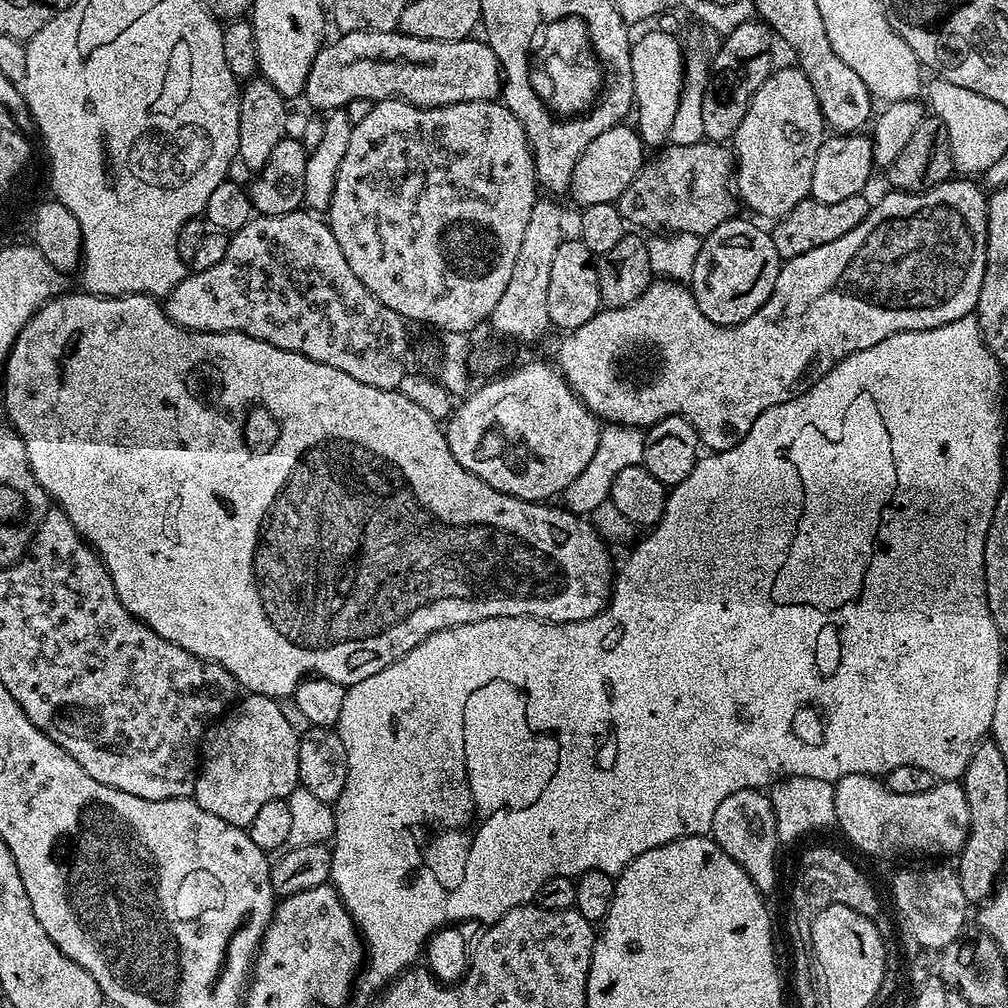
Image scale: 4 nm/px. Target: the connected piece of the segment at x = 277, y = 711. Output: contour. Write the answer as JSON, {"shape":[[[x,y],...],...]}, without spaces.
{"shape":[[[259,694],[245,697],[205,732],[194,793],[195,802],[202,810],[210,810],[210,814],[242,829],[258,818],[262,806],[275,805],[276,800],[287,801],[300,783],[300,736],[286,722],[280,700]]]}

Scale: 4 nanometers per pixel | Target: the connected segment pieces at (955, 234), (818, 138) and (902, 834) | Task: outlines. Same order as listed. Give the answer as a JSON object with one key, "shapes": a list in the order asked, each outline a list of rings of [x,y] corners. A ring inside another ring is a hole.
{"shapes":[[[[949,178],[944,181],[943,184],[934,186],[928,189],[926,192],[901,192],[899,190],[889,191],[889,196],[884,196],[880,201],[873,203],[868,209],[866,218],[862,222],[858,222],[858,226],[854,226],[854,230],[850,230],[850,234],[842,234],[842,238],[834,238],[834,242],[826,242],[826,246],[818,246],[814,250],[806,250],[806,254],[798,254],[794,258],[783,261],[780,265],[780,273],[778,278],[774,282],[774,290],[770,294],[770,298],[765,302],[762,307],[760,307],[753,316],[746,318],[741,324],[734,324],[731,326],[725,326],[722,324],[715,324],[710,322],[710,318],[706,318],[706,314],[702,314],[702,310],[698,310],[696,305],[696,299],[692,297],[691,287],[685,286],[683,283],[674,281],[672,279],[656,278],[653,279],[652,283],[649,284],[648,289],[642,293],[638,298],[634,298],[632,302],[621,308],[604,308],[603,310],[596,313],[596,316],[590,318],[586,322],[582,322],[582,326],[573,328],[571,330],[565,331],[564,336],[556,344],[556,360],[554,359],[555,367],[558,369],[561,376],[568,381],[568,385],[572,388],[573,392],[579,396],[580,401],[591,410],[591,412],[596,415],[601,421],[607,422],[608,424],[631,424],[632,426],[647,430],[652,427],[652,425],[657,424],[662,418],[667,416],[684,416],[693,424],[696,428],[696,433],[700,436],[700,443],[705,449],[711,450],[712,452],[725,452],[733,448],[738,442],[742,442],[742,438],[746,438],[746,434],[750,430],[750,426],[754,426],[754,422],[758,418],[758,414],[762,414],[766,410],[770,410],[770,406],[778,406],[782,402],[791,400],[794,393],[797,391],[796,383],[803,378],[804,375],[809,372],[809,377],[819,378],[824,375],[825,372],[830,371],[830,369],[838,363],[839,360],[845,360],[850,354],[855,352],[861,352],[866,350],[870,346],[874,346],[878,342],[882,342],[887,336],[893,336],[899,332],[917,332],[918,330],[926,330],[927,328],[937,328],[943,324],[949,324],[954,322],[958,318],[963,316],[972,316],[976,311],[976,302],[978,300],[978,294],[981,290],[982,278],[984,277],[984,250],[986,248],[986,238],[988,229],[988,201],[986,199],[985,189],[980,189],[978,185],[975,184],[975,179],[972,178]]],[[[798,66],[769,71],[766,82],[752,95],[746,118],[731,138],[734,153],[734,192],[739,203],[760,216],[779,218],[792,210],[798,202],[809,199],[814,174],[814,158],[826,138],[824,115],[820,113],[818,98],[804,71]]],[[[866,773],[846,774],[835,781],[836,824],[844,836],[856,848],[872,856],[888,856],[891,852],[921,852],[924,856],[936,856],[941,852],[948,856],[959,853],[970,830],[970,810],[966,806],[964,785],[960,782],[938,782],[922,794],[894,794],[883,779]]]]}

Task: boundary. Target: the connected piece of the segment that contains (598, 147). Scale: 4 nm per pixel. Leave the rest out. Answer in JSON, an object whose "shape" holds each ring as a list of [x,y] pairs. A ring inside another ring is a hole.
{"shape":[[[621,122],[598,134],[586,146],[586,150],[582,150],[568,187],[570,196],[573,196],[580,206],[589,208],[595,204],[616,204],[626,186],[634,182],[638,170],[646,163],[646,145],[641,140],[639,131],[632,126],[627,128],[626,125],[627,123]]]}

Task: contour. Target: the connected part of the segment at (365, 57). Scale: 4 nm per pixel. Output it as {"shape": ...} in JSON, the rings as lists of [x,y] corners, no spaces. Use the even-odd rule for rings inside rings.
{"shape":[[[399,30],[391,32],[345,32],[337,40],[325,43],[310,66],[302,93],[312,108],[321,108],[327,114],[333,108],[345,109],[355,99],[405,100],[419,108],[441,108],[458,102],[496,100],[502,92],[500,63],[487,39],[427,40],[405,36]]]}

